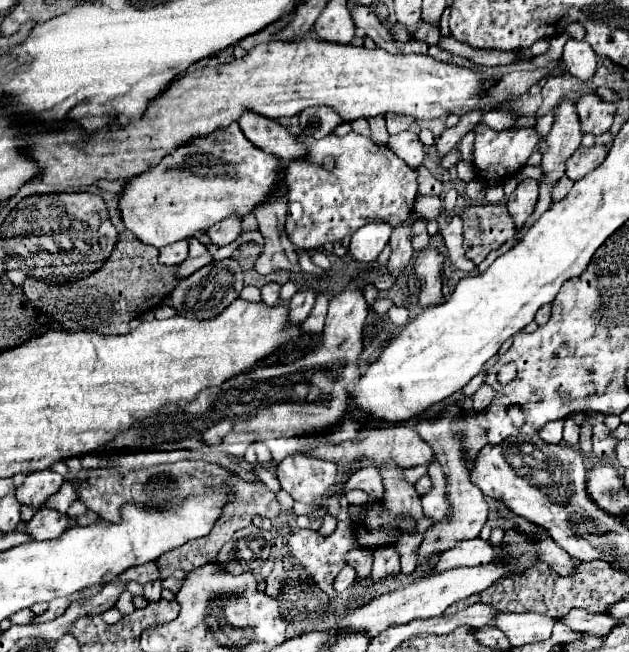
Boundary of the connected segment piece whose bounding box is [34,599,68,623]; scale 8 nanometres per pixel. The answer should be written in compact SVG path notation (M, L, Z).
M54 599L54 601L48 605L46 613L38 615L38 617L34 619L34 623L44 623L44 621L50 621L50 619L56 619L56 617L60 617L60 615L66 611L66 607L68 607L68 603L64 603L64 599Z

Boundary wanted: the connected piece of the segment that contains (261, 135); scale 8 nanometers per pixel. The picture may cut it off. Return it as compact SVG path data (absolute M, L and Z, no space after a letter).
M246 111L246 115L238 119L238 125L244 131L246 139L250 139L266 153L278 155L286 161L298 159L304 153L304 147L294 139L294 135L290 135L274 119L266 119L264 115L254 115L252 111Z

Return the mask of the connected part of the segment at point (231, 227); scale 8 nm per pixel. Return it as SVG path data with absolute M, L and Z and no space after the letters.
M230 215L230 217L222 219L220 223L212 225L206 233L208 233L208 237L210 237L212 243L216 243L216 245L228 245L228 243L232 243L242 233L242 229L240 229L240 217L238 215Z

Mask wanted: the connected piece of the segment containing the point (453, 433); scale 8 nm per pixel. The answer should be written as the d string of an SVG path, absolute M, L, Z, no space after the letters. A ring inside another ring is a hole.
M446 405L446 411L442 411L438 417L432 419L418 419L414 425L414 431L430 445L434 447L434 453L438 457L438 463L442 465L446 479L448 479L448 495L450 503L454 507L454 517L450 521L436 523L424 533L424 541L418 549L418 563L424 563L432 553L442 553L446 549L452 549L456 541L462 539L474 539L478 537L480 529L484 527L488 519L488 503L480 491L478 485L472 483L470 471L468 471L468 459L466 459L466 447L464 447L464 433L460 431L460 425L464 423L464 415L456 415L458 407L456 405Z

